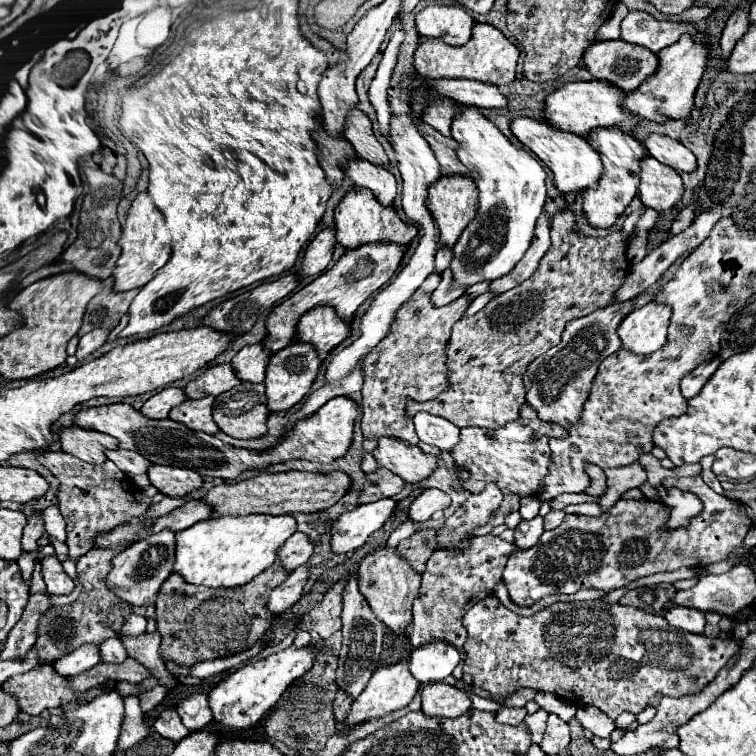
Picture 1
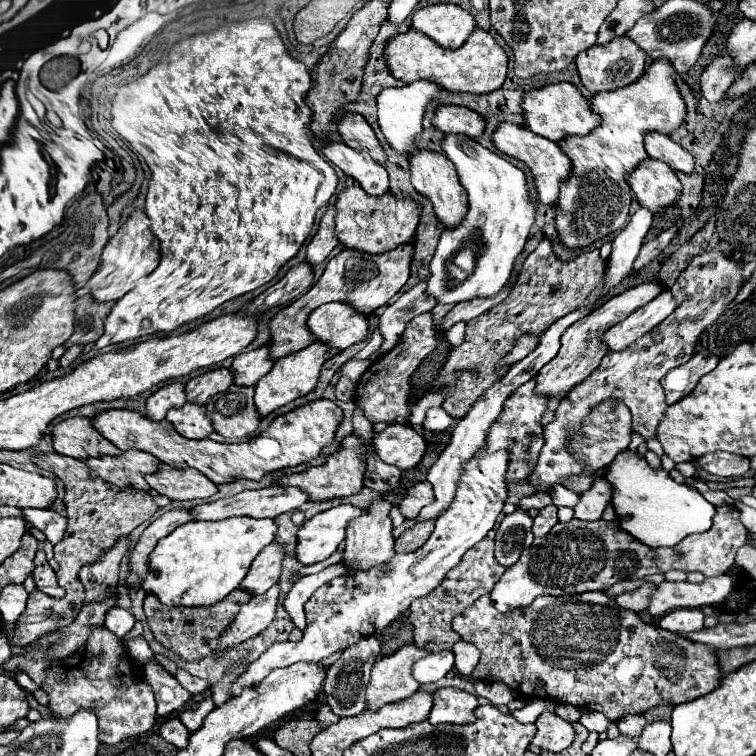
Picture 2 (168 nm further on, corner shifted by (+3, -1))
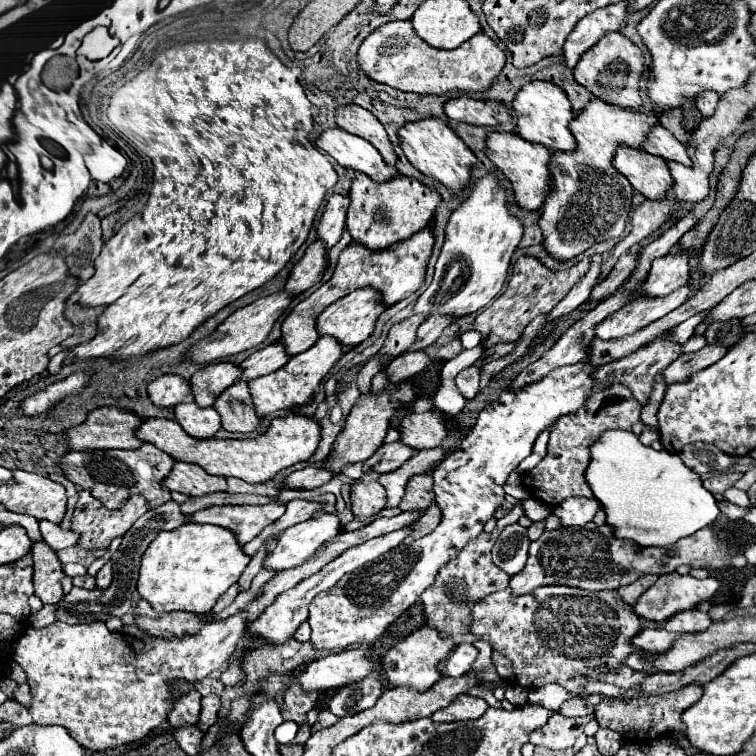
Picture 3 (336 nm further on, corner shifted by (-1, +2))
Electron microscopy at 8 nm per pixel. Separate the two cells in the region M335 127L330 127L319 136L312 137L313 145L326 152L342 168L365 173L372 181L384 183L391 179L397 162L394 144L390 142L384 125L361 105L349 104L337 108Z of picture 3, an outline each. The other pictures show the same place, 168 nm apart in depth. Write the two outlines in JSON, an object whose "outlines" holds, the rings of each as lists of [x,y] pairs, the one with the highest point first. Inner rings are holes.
{"outlines":[[[[361,105],[340,106],[335,112],[335,124],[340,129],[345,129],[346,132],[362,137],[371,143],[382,156],[386,166],[391,169],[395,168],[397,155],[394,152],[394,144],[390,142],[384,125],[370,111]]],[[[337,125],[312,137],[313,145],[326,152],[342,168],[365,173],[372,181],[384,183],[391,179],[394,169],[386,166],[378,150],[368,141],[340,129]]]]}

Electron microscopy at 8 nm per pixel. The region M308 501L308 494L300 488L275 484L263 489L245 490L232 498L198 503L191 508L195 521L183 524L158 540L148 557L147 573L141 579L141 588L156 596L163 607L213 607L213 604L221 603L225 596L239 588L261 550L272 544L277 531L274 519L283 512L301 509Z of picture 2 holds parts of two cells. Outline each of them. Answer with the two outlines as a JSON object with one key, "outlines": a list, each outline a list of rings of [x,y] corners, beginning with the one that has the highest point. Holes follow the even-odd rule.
{"outlines":[[[[273,485],[263,489],[245,490],[232,496],[232,498],[224,498],[212,502],[198,503],[197,506],[191,508],[195,520],[215,521],[224,518],[232,518],[245,516],[254,519],[275,519],[283,512],[290,512],[301,509],[301,507],[309,501],[308,494],[294,485]]],[[[245,516],[215,521],[195,520],[183,524],[158,540],[148,557],[147,573],[142,577],[140,586],[147,594],[156,596],[163,607],[213,607],[213,604],[221,603],[225,596],[239,588],[256,556],[272,544],[276,531],[274,519]]]]}

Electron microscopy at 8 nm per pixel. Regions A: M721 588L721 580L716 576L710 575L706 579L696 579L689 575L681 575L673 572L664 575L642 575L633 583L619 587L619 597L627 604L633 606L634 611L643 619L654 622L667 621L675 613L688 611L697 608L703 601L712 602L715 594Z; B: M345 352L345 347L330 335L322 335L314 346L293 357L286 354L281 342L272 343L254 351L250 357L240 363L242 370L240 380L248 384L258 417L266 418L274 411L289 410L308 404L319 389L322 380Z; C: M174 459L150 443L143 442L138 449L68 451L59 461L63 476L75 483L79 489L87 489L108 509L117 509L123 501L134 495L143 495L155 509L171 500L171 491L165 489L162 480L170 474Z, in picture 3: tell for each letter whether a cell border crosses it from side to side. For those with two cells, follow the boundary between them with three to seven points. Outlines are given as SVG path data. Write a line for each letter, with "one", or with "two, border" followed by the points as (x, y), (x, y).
A: two, border (658, 576), (637, 599), (634, 605)
B: two, border (290, 357), (273, 372), (258, 376), (248, 383)
C: one

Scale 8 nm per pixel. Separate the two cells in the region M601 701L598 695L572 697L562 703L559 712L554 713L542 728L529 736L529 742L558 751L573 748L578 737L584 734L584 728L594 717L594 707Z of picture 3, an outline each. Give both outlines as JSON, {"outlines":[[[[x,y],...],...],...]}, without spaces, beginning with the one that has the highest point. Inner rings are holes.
{"outlines":[[[[589,695],[587,698],[581,696],[572,697],[562,703],[559,712],[564,717],[584,717],[585,715],[594,715],[594,707],[601,701],[598,695]]],[[[553,712],[542,728],[530,734],[529,742],[554,751],[573,748],[574,743],[584,734],[584,728],[593,717],[594,715],[585,715],[570,718],[564,717],[560,712]]]]}

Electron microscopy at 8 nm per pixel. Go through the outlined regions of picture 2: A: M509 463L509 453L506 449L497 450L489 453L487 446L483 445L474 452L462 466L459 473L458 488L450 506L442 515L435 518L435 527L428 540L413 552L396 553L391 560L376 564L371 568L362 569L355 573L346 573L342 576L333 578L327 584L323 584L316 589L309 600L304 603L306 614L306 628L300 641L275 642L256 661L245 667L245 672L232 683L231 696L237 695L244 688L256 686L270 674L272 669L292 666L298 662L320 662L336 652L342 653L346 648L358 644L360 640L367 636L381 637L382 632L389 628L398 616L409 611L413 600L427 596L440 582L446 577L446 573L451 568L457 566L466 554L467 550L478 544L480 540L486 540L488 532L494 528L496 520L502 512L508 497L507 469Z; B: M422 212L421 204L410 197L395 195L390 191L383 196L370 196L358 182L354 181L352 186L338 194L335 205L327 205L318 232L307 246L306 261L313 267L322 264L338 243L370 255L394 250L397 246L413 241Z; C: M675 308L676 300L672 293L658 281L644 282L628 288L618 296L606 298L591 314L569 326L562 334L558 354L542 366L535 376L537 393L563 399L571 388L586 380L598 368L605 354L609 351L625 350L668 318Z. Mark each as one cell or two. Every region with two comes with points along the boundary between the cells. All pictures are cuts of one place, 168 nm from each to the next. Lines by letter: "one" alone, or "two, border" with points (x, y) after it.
A: one
B: two, border (335, 205), (334, 231), (339, 242)
C: two, border (664, 288), (649, 302), (632, 311), (617, 324), (615, 323), (600, 338), (609, 350)

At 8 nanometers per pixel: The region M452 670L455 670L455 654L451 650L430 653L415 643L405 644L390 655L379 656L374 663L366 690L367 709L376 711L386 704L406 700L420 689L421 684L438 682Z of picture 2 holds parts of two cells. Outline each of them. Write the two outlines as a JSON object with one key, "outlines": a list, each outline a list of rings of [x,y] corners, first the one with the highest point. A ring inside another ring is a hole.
{"outlines":[[[[410,643],[390,655],[379,656],[366,690],[367,709],[376,711],[386,704],[406,700],[415,694],[421,685],[412,677],[413,664],[429,654],[429,650]]],[[[445,650],[431,653],[418,660],[418,663],[413,664],[412,677],[420,685],[428,684],[445,678],[446,674],[452,670],[455,670],[455,654],[451,650]]]]}

